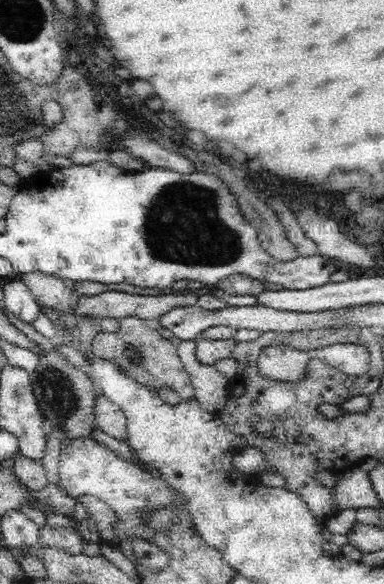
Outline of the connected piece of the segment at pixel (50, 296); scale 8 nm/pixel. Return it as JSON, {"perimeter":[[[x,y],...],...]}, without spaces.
{"perimeter":[[[21,274],[21,282],[29,286],[39,306],[45,306],[63,314],[71,312],[73,290],[69,290],[61,278],[47,276],[47,274]]]}

